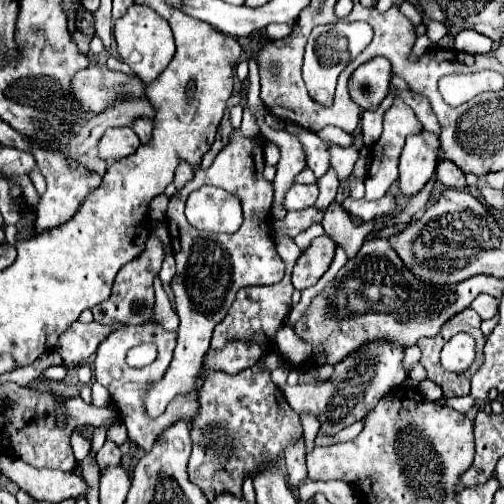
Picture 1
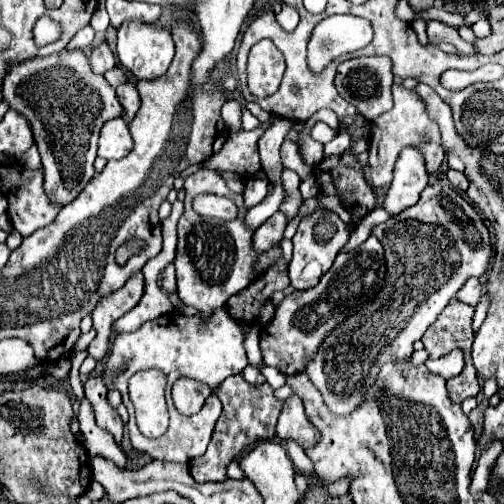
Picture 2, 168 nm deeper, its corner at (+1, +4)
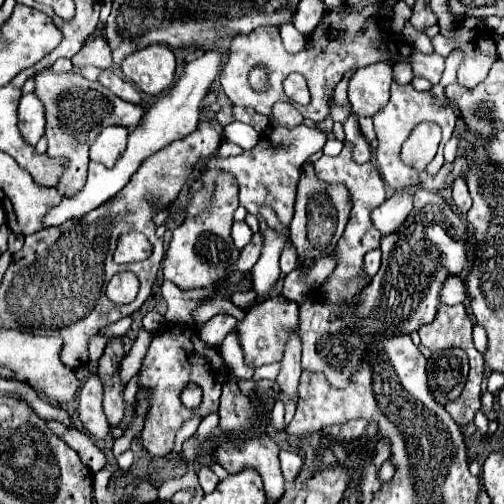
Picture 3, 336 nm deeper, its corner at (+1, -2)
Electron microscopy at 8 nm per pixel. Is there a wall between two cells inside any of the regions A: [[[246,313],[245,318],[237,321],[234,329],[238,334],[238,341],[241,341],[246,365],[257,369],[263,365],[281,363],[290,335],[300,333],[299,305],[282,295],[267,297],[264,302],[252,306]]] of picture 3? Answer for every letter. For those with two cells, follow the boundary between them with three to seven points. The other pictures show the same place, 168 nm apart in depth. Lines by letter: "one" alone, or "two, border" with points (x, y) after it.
A: one

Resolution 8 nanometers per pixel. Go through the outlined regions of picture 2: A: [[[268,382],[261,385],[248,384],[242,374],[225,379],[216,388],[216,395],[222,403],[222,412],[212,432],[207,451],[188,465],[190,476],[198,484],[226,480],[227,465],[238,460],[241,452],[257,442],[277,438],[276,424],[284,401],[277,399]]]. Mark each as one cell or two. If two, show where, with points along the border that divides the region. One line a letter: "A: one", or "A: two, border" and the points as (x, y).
A: one

